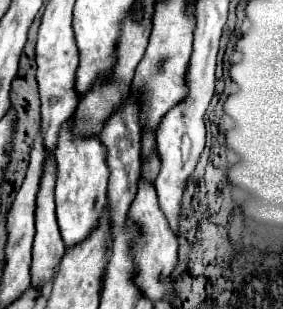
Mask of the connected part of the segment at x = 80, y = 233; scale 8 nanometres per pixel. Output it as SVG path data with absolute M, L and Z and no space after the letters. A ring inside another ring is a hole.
M71 119L63 123L59 133L59 145L55 151L57 223L61 229L65 247L79 245L79 241L85 241L95 231L95 225L99 225L99 217L103 217L103 209L107 203L107 179L109 179L109 169L105 165L105 149L99 143L99 139L97 137L73 139L69 125L71 125Z

